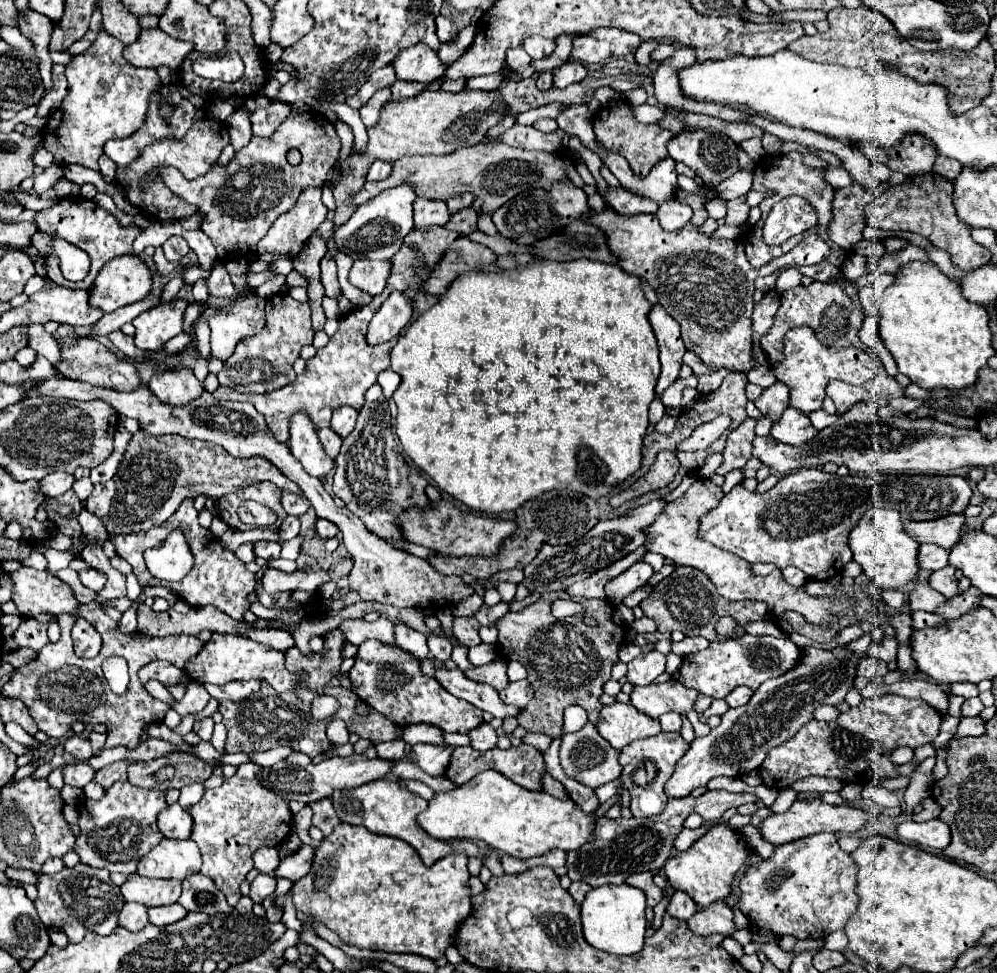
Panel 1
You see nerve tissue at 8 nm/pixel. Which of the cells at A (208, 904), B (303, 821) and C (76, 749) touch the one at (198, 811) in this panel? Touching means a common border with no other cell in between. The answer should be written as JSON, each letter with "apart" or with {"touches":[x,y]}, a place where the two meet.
{"A":{"touches":[218,887]},"B":{"touches":[292,822]},"C":"apart"}

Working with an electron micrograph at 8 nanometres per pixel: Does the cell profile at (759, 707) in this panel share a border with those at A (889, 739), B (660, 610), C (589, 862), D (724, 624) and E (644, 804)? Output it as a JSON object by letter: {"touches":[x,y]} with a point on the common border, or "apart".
{"A":{"touches":[785,741]},"B":"apart","C":{"touches":[679,797]},"D":"apart","E":{"touches":[674,770]}}

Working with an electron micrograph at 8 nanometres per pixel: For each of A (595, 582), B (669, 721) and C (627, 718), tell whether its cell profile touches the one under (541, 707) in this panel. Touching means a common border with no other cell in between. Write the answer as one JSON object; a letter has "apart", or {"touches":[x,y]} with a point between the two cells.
{"A":{"touches":[583,597]},"B":"apart","C":{"touches":[599,715]}}

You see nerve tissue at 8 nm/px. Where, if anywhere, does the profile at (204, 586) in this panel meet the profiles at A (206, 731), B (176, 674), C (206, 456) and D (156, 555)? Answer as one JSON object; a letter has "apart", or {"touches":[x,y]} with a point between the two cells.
{"A":"apart","B":"apart","C":{"touches":[180,504]},"D":{"touches":[192,555]}}

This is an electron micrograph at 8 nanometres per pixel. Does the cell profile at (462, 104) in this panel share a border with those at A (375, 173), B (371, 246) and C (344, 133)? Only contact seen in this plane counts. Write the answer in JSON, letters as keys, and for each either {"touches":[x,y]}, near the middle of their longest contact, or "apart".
{"A":{"touches":[375,161]},"B":{"touches":[349,217]},"C":{"touches":[347,157]}}

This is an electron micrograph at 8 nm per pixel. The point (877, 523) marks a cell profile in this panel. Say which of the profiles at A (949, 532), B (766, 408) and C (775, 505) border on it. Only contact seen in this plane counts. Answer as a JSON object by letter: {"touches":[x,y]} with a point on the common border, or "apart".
{"A":{"touches":[910,534]},"B":"apart","C":{"touches":[862,518]}}

